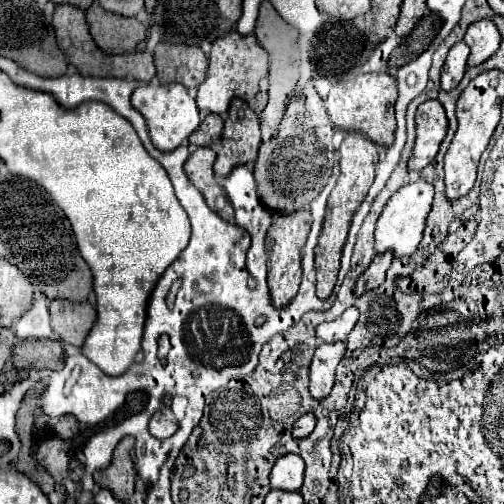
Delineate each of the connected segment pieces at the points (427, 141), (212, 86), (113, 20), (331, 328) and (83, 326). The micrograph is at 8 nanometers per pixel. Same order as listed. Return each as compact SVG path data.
M437 99L425 101L421 107L417 107L415 121L417 121L417 139L407 169L419 172L435 159L439 145L447 133L445 109Z
M231 31L217 41L213 41L211 53L209 53L209 71L207 79L199 85L197 93L197 107L205 113L225 113L229 109L229 103L233 97L241 97L243 101L251 101L257 91L263 77L267 77L267 51L259 45L257 37L251 35L239 35L237 31Z
M97 1L87 9L87 23L95 43L113 55L135 51L137 43L145 39L145 27L135 17L123 17L105 11Z
M349 307L341 317L329 323L317 325L317 341L319 343L335 343L335 341L345 341L347 335L351 333L353 325L359 319L359 311L355 307Z
M67 299L49 301L51 327L63 343L81 347L89 329L95 323L95 313L91 303L73 303Z

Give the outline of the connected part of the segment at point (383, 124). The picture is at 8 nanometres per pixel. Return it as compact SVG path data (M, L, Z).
M357 73L351 79L335 81L327 97L327 111L331 121L347 131L361 131L383 147L393 143L395 115L393 105L397 99L397 83L389 73Z

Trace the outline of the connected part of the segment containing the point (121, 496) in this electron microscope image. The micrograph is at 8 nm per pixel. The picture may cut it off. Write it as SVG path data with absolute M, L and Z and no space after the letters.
M129 435L123 437L119 441L119 445L115 447L111 465L93 473L95 483L113 491L113 495L119 501L127 501L133 495L133 489L135 489L137 471L135 471L135 465L131 461L133 445L135 445L133 437L129 437Z

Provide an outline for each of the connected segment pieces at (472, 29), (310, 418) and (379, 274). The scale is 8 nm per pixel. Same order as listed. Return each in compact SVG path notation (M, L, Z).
M481 19L481 21L475 21L473 25L469 25L463 41L471 49L471 55L467 59L467 67L471 69L471 67L477 67L483 61L487 61L499 49L501 35L491 19Z
M313 413L301 415L293 425L293 437L295 439L303 439L313 431L313 427L315 427L315 415Z
M393 253L377 255L377 257L371 261L371 265L367 267L367 271L357 279L353 293L355 293L355 295L363 295L365 291L383 285L383 281L385 281L385 271L389 269L391 261L393 261Z

